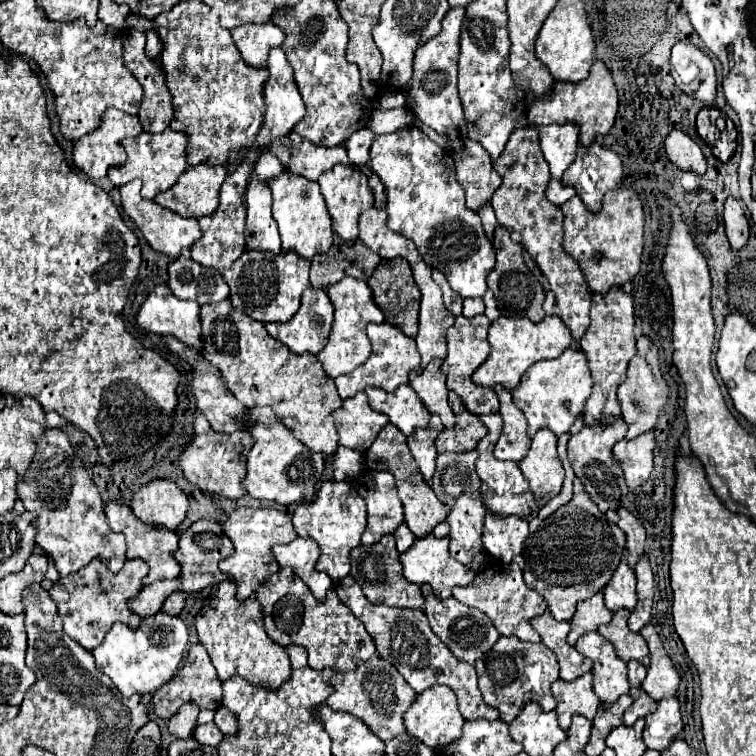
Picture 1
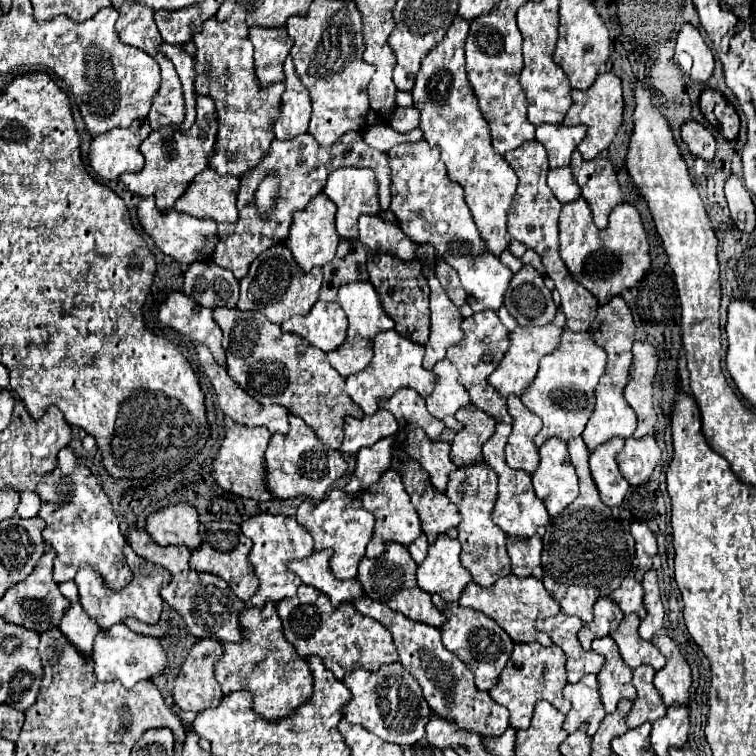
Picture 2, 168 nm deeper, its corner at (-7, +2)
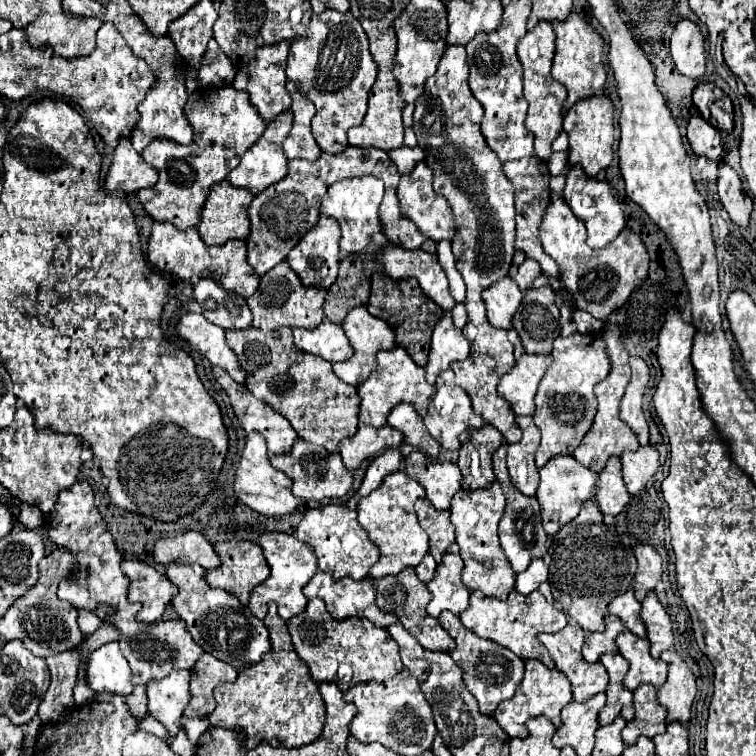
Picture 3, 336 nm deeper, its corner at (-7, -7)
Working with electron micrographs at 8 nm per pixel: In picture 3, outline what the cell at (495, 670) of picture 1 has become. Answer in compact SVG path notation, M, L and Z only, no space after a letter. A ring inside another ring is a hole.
M525 661L525 677L523 681L519 683L515 695L509 699L509 701L501 701L497 711L495 711L495 721L499 723L499 727L503 727L503 731L509 735L509 737L521 737L525 739L529 735L527 727L525 727L525 721L531 719L531 717L547 717L549 721L553 721L553 725L561 723L561 709L573 701L573 695L571 695L571 685L567 683L565 675L557 669L547 669L541 661Z

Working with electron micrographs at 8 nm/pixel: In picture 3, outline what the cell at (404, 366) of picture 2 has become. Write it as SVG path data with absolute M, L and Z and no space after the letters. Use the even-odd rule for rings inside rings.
M395 347L391 351L381 351L377 355L377 369L375 373L359 385L359 397L361 397L361 409L359 409L359 421L367 423L371 427L383 427L387 413L399 405L399 403L411 403L415 411L425 417L427 405L431 401L431 395L435 393L435 387L425 381L425 369L417 367L417 363L409 357L409 353L403 347Z

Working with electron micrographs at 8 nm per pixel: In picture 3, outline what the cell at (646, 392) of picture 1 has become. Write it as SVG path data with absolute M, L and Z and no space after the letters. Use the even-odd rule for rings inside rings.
M631 357L629 359L629 365L631 365L631 381L627 385L627 391L621 399L621 421L625 421L633 433L637 435L639 443L641 445L647 445L649 443L649 427L647 427L647 421L645 421L645 415L643 415L643 393L647 389L647 381L649 381L649 367L645 365L645 361L641 357Z

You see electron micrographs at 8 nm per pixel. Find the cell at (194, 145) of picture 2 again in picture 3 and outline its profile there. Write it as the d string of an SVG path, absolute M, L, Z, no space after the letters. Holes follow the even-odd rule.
M199 87L189 95L185 115L193 127L193 143L179 145L165 137L153 139L141 155L157 169L159 181L155 187L141 189L137 193L143 209L155 221L167 221L179 229L197 227L211 185L227 179L229 171L239 165L243 153L267 127L261 115L257 115L257 109L249 103L249 95L235 87Z

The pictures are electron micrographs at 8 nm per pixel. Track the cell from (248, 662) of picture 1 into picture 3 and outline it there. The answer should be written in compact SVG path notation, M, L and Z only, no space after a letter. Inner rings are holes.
M275 605L265 617L265 627L271 635L271 651L261 659L261 663L239 671L235 683L215 687L217 707L207 719L213 727L243 731L245 747L249 751L261 741L273 747L303 747L321 735L325 725L325 703L307 665L295 653L287 623L277 615Z

